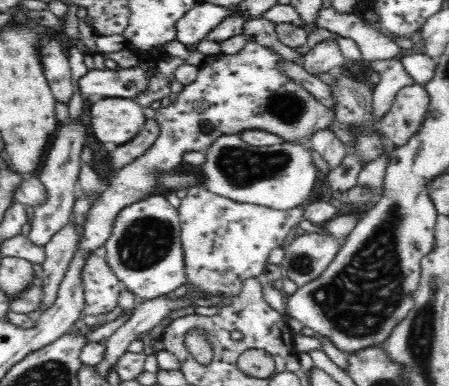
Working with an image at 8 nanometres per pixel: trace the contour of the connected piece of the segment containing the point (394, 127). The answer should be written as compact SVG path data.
M411 84L397 94L391 110L377 124L378 131L394 144L393 148L407 146L407 141L423 129L429 107L429 92L422 85Z

